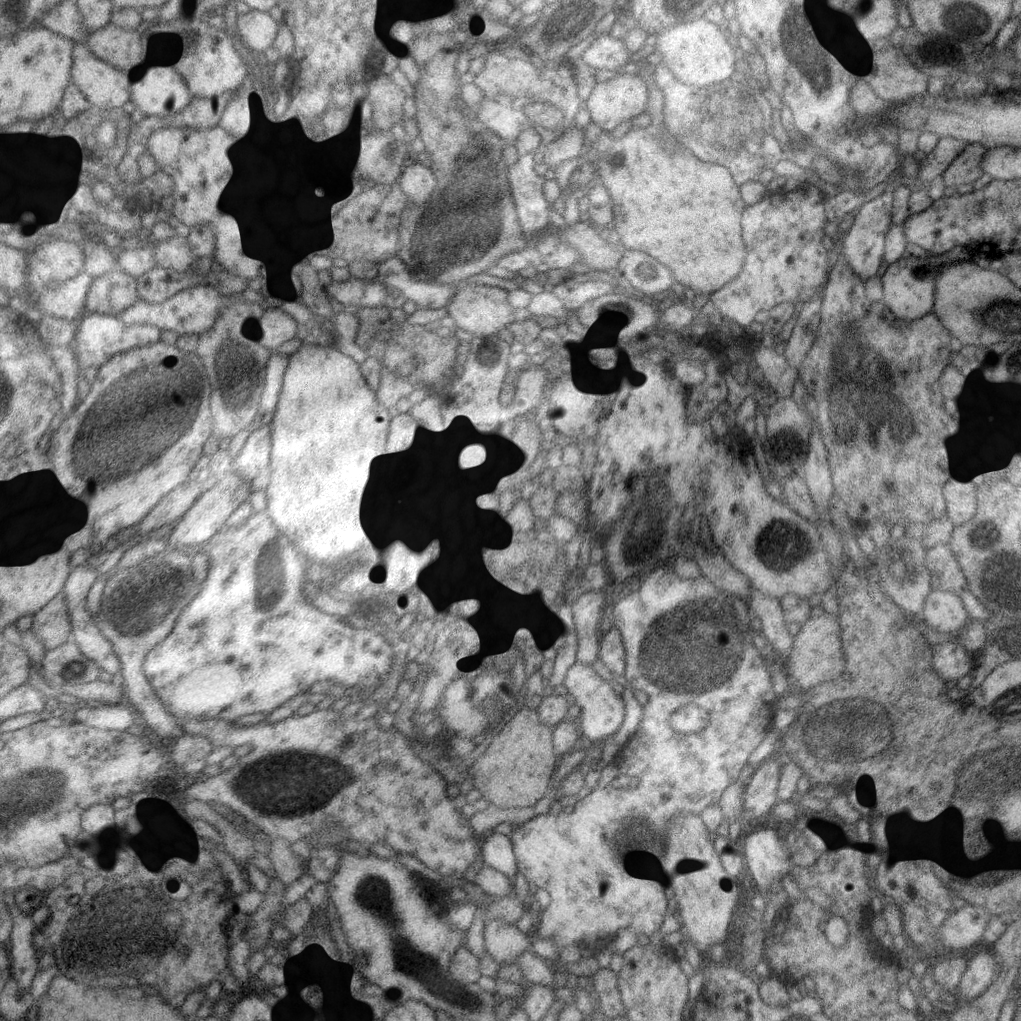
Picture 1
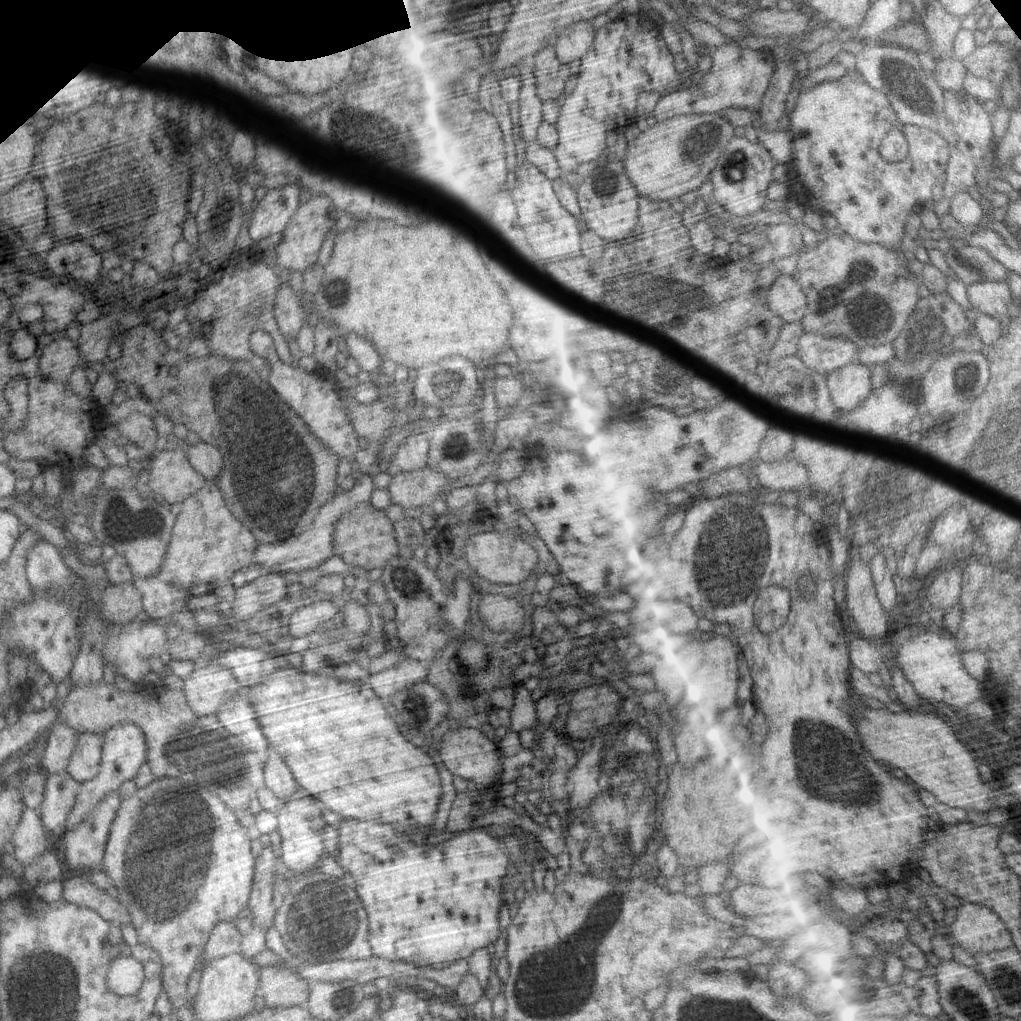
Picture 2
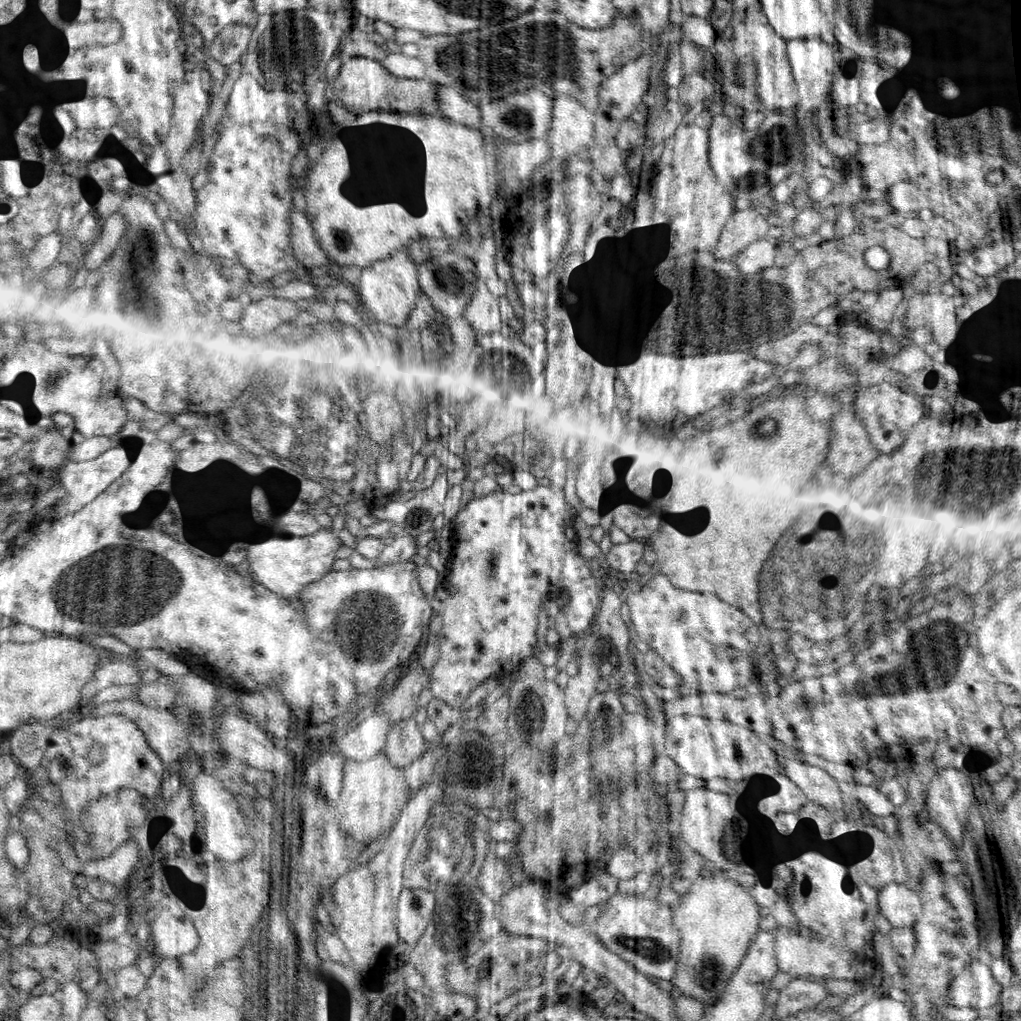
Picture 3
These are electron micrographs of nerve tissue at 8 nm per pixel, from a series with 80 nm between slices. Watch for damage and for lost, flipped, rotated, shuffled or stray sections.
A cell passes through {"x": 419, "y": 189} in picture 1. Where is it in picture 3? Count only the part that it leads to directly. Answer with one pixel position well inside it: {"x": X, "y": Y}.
{"x": 760, "y": 256}

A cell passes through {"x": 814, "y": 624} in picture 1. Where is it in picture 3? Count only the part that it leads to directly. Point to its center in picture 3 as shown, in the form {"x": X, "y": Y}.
{"x": 372, "y": 798}

